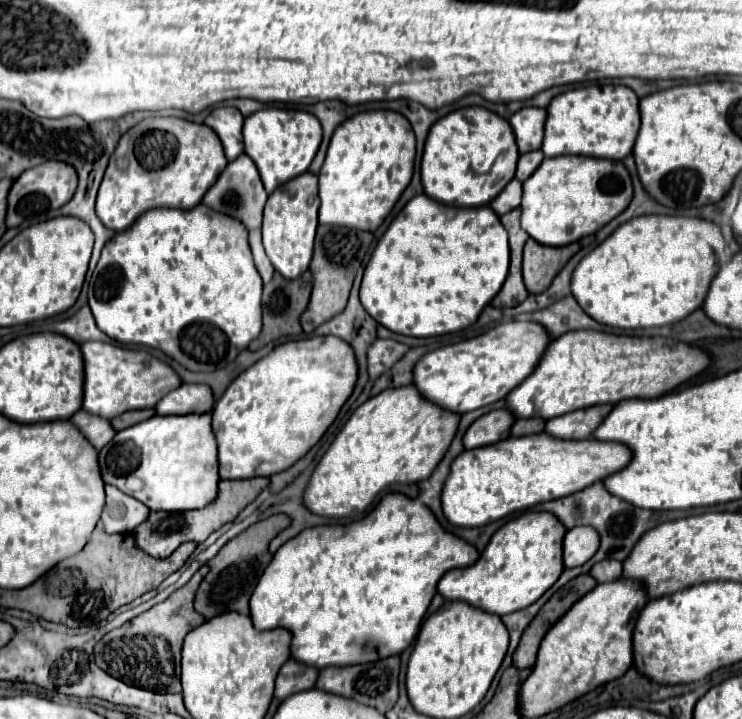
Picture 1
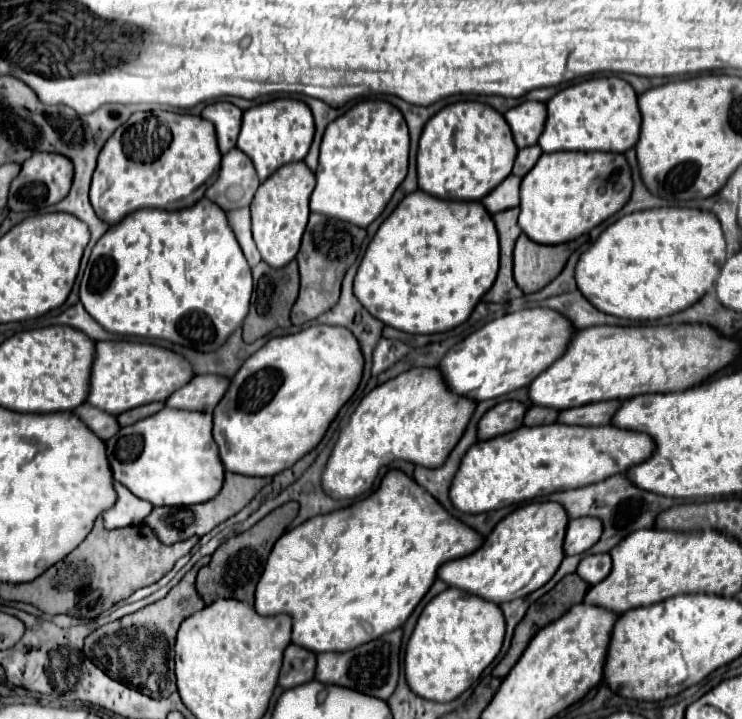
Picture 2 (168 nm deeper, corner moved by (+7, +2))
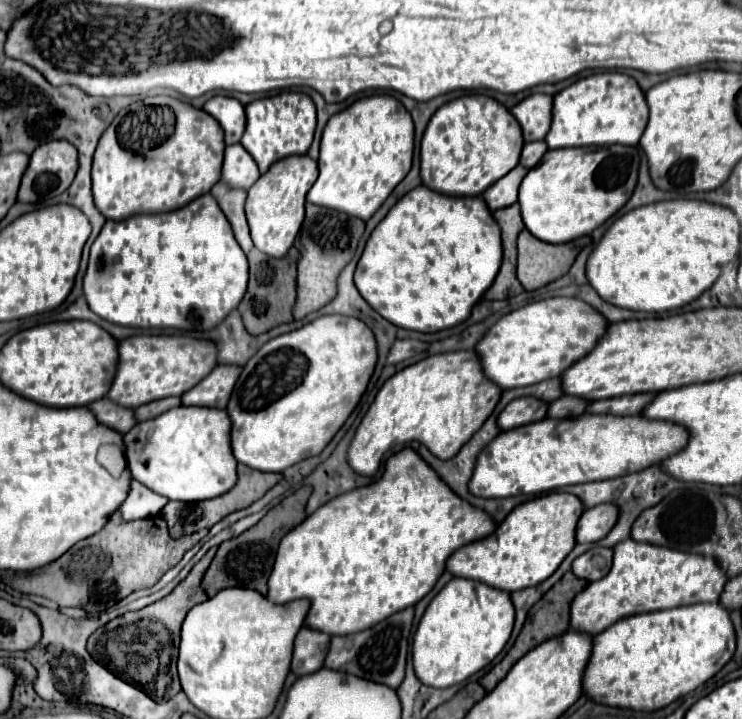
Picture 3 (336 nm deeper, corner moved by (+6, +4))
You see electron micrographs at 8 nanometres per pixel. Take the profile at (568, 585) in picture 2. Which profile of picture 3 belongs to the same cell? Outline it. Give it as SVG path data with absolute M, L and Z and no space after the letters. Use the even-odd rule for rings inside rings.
M567 571L567 573L563 575L563 579L561 579L559 583L555 583L555 587L551 587L551 591L547 591L547 593L531 607L531 611L529 611L529 615L527 615L527 621L525 621L519 637L515 639L513 647L507 651L507 655L501 659L501 663L497 663L487 675L481 677L479 683L481 683L487 691L491 691L491 689L509 673L509 669L513 667L513 663L519 661L519 657L523 657L529 649L533 649L535 645L539 645L541 641L545 641L545 639L549 639L549 637L557 637L557 635L565 633L565 631L569 629L571 601L575 599L575 595L577 595L579 591L585 589L585 585L587 585L587 583L585 583L583 579L579 579L579 577L575 577L571 571Z

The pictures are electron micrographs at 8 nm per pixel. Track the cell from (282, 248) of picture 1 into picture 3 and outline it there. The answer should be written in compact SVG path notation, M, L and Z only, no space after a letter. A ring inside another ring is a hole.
M291 155L271 165L271 171L263 173L249 189L245 213L251 227L251 239L259 251L269 257L285 257L291 249L301 223L305 219L305 197L317 179L317 161L309 155Z

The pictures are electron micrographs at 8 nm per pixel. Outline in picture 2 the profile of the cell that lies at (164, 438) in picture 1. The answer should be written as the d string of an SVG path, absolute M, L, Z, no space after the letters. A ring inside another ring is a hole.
M164 407L156 415L122 427L106 447L114 479L156 507L202 503L222 489L224 469L212 437L210 413Z

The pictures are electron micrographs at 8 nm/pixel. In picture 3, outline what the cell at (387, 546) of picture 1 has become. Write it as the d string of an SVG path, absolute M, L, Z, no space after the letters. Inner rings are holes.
M403 449L387 459L379 481L331 499L281 539L267 581L267 599L271 603L309 599L311 609L303 623L307 629L331 637L353 635L381 623L393 613L413 607L435 587L453 551L493 531L495 523L485 511L461 501L439 477L435 477L431 467L427 467L413 449Z

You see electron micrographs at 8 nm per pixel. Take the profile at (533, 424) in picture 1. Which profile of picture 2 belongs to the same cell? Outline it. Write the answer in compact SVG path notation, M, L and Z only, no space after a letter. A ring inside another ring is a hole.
M530 407L526 417L524 417L524 425L534 427L534 425L546 425L546 423L556 423L558 421L558 411L556 409L546 409L546 407Z

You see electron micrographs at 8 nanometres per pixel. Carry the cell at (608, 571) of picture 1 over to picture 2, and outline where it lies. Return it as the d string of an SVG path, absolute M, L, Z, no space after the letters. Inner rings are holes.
M586 555L580 563L578 563L578 569L576 573L588 581L590 585L596 585L600 583L602 579L606 579L606 575L610 573L612 569L612 559L610 555Z

